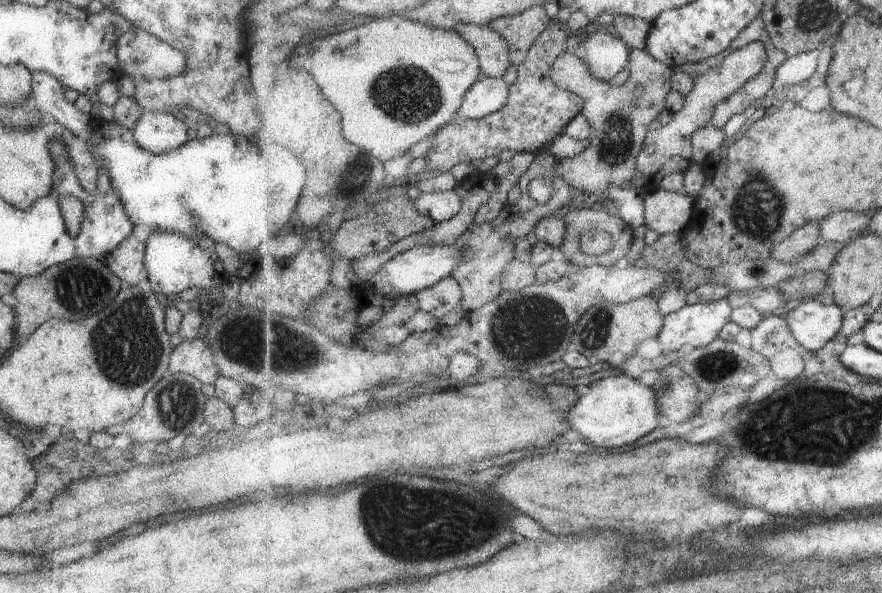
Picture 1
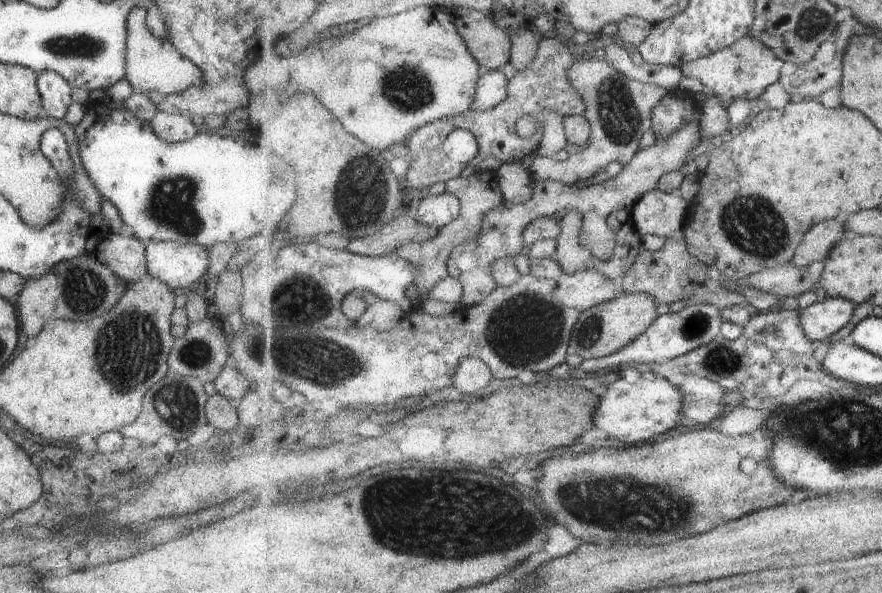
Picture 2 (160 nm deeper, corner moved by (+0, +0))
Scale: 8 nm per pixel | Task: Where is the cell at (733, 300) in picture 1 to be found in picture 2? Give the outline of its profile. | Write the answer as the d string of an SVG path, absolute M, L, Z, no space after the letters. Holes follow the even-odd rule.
M683 230L666 238L665 246L658 250L641 251L636 263L628 270L622 279L623 293L650 294L659 305L673 304L679 300L686 301L687 306L709 303L723 310L735 305L750 308L747 299L740 293L728 291L722 287L721 280L714 281L705 273L708 266L694 257L687 248L686 234Z

